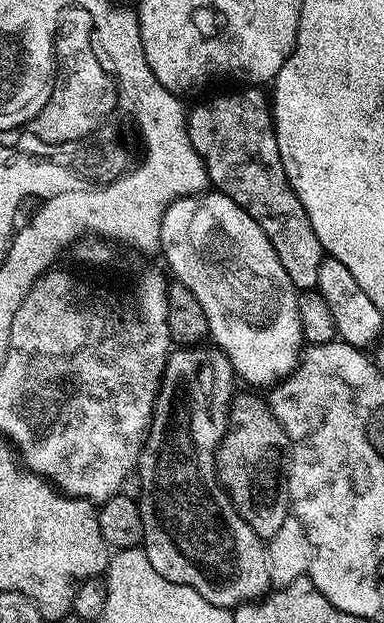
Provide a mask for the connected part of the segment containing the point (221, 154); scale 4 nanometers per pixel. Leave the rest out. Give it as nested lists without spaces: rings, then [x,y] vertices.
[[[241,86],[238,92],[225,92],[222,96],[213,96],[202,104],[190,107],[187,112],[185,129],[189,132],[189,141],[199,154],[199,158],[205,167],[205,173],[209,175],[209,184],[218,192],[222,192],[231,202],[235,202],[255,222],[259,222],[259,230],[267,234],[267,242],[279,254],[279,262],[283,262],[283,270],[287,270],[287,278],[298,290],[316,289],[319,282],[319,268],[327,253],[321,247],[319,238],[315,238],[315,230],[311,230],[311,218],[307,218],[307,210],[303,210],[303,202],[295,194],[295,190],[289,184],[287,174],[283,170],[283,162],[279,158],[279,146],[277,135],[273,129],[273,114],[271,100],[265,96],[260,87]]]

